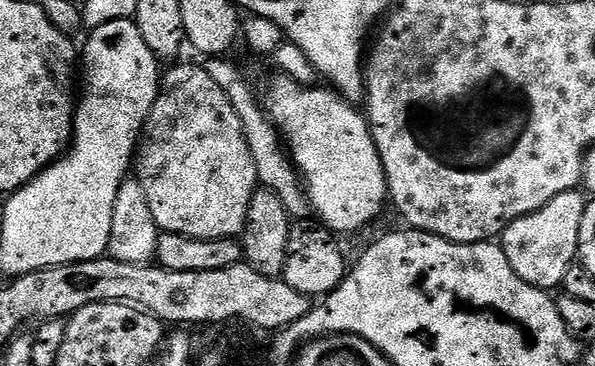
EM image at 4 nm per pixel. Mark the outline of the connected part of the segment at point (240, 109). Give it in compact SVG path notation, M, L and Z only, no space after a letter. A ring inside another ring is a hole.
M212 57L207 60L206 66L210 77L218 81L218 85L224 90L228 99L234 105L238 117L244 126L244 136L250 145L250 153L256 162L256 178L267 190L275 193L282 201L282 205L288 211L289 216L296 217L303 211L309 210L308 200L302 186L302 180L292 165L292 160L282 150L282 140L275 127L272 126L267 115L261 113L262 108L257 96L248 89L248 83L240 76L240 71L234 64L228 63L224 67L225 60L220 57ZM255 115L258 115L255 119Z

